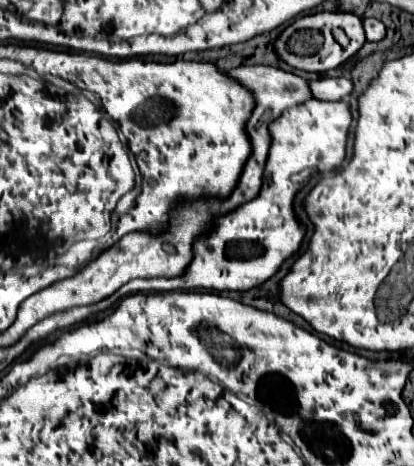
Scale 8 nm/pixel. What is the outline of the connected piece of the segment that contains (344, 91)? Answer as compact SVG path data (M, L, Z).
M318 79L308 83L310 93L314 99L320 101L342 101L352 93L352 81L350 79Z

